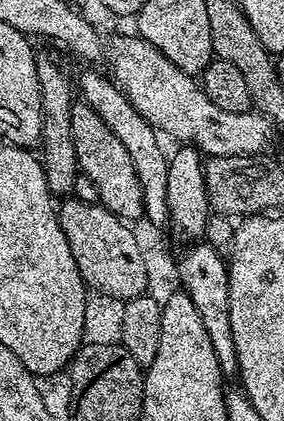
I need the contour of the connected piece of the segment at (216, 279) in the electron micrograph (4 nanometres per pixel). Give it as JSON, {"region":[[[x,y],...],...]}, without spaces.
{"region":[[[191,244],[183,255],[179,254],[179,285],[182,293],[193,300],[197,312],[201,316],[201,324],[205,324],[205,332],[209,332],[209,340],[213,343],[213,352],[217,352],[217,364],[224,375],[235,376],[239,372],[237,348],[233,344],[233,324],[229,320],[229,275],[224,255],[206,244]]]}

